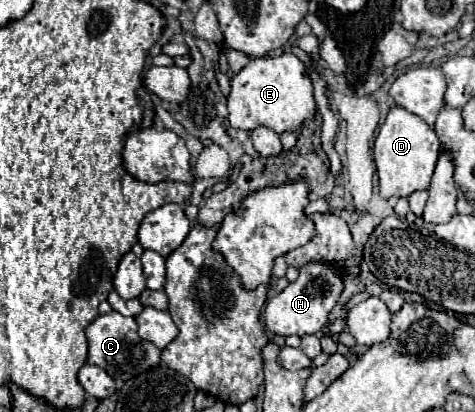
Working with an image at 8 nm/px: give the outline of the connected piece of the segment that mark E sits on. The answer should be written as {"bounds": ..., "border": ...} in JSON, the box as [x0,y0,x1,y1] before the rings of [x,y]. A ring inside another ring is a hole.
{"bounds":[229,53,317,133],"border":[[[283,53],[271,59],[253,59],[231,81],[229,93],[229,123],[235,129],[253,131],[257,127],[269,127],[275,133],[297,131],[307,127],[317,113],[313,99],[313,85],[307,75],[307,67],[293,53]]]}

